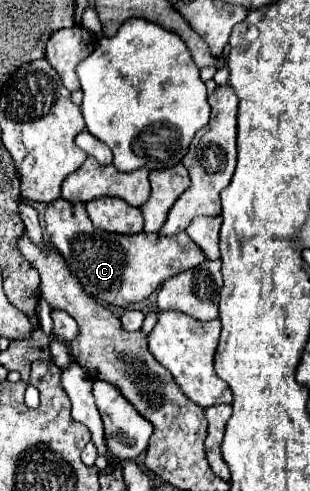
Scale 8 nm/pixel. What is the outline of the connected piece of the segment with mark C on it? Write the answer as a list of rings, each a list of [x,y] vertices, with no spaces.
[[[62,198],[46,206],[44,230],[48,242],[60,250],[60,254],[64,256],[70,270],[78,276],[84,290],[96,296],[98,300],[120,308],[142,302],[166,278],[190,270],[206,260],[202,250],[188,238],[186,232],[174,236],[164,236],[160,232],[140,232],[134,236],[108,234],[94,228],[82,202],[68,202]]]

